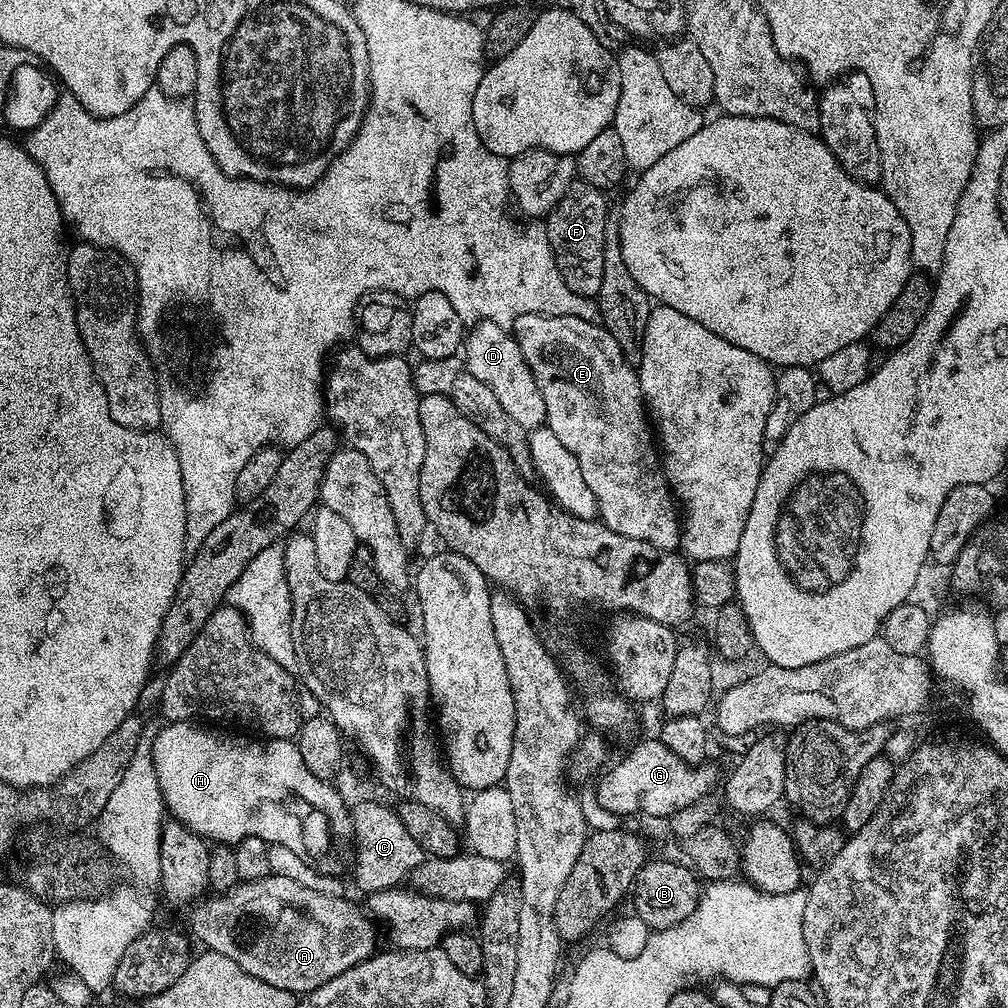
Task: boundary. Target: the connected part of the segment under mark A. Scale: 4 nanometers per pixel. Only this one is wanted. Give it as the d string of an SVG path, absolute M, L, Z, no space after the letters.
M281 876L245 880L229 892L212 894L195 901L190 911L188 924L192 927L191 935L196 935L207 951L226 954L226 958L238 962L246 974L293 994L314 991L318 986L330 982L330 978L338 978L338 974L358 966L378 951L377 925L361 905L359 908L351 904L344 896L318 894L318 890L310 890L310 886L301 886Z

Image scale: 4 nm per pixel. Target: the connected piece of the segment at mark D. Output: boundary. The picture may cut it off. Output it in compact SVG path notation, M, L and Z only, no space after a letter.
M489 320L473 323L464 337L462 359L470 374L478 378L478 382L486 382L486 386L494 390L494 398L498 398L502 410L506 410L506 414L510 414L510 418L514 418L518 426L531 430L545 423L546 404L542 402L534 374L530 366L526 366L526 358L522 358L516 337L505 325Z

